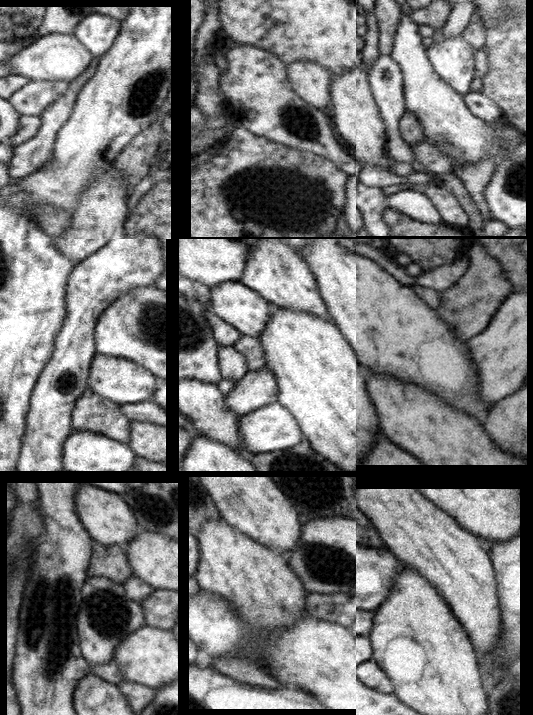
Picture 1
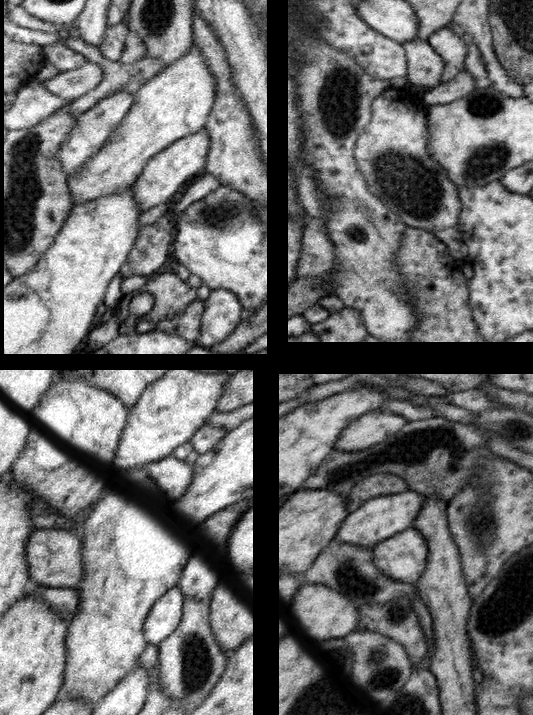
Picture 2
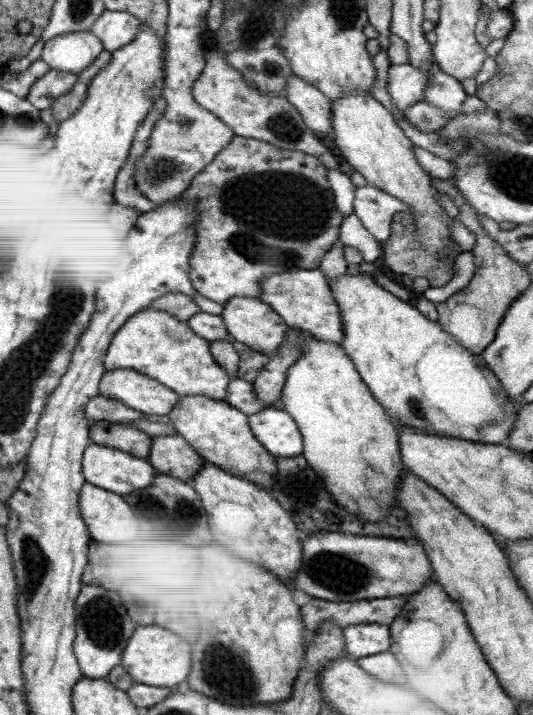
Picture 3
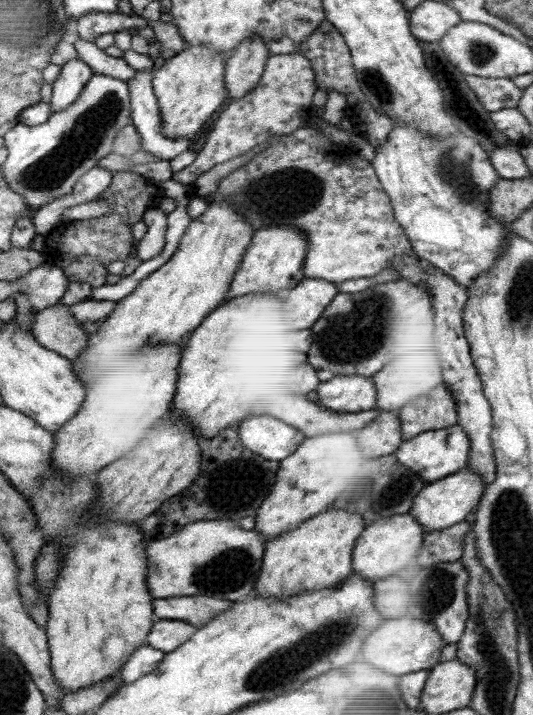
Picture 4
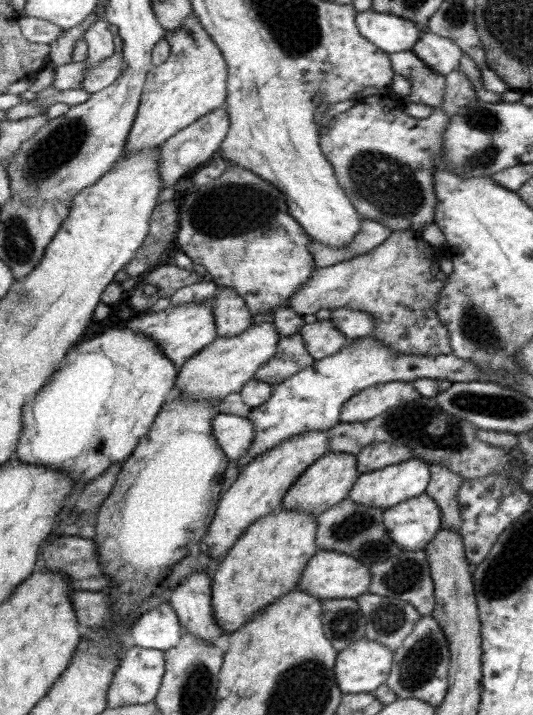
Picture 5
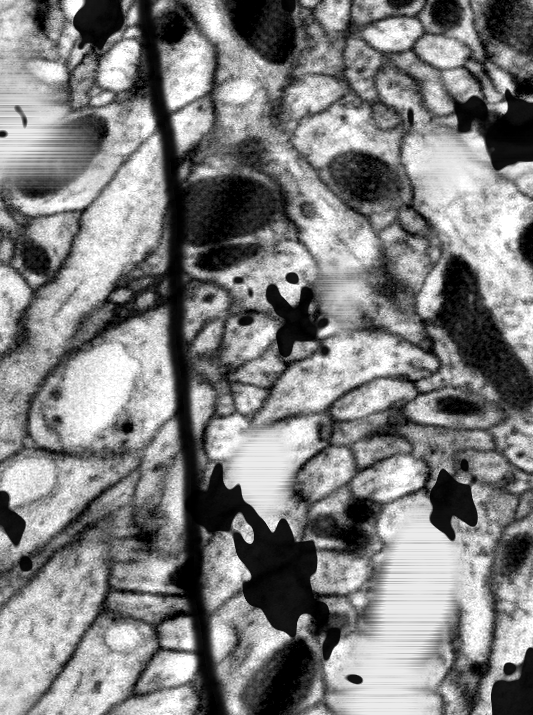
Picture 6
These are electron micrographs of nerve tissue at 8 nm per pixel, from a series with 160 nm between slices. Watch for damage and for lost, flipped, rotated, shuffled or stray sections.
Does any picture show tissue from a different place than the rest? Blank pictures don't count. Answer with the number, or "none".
none

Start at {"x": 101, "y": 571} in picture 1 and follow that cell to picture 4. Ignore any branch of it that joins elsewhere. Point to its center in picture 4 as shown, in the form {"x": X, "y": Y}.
{"x": 448, "y": 546}

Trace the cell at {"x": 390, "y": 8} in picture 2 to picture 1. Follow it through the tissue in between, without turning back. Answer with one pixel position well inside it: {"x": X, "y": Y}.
{"x": 97, "y": 32}

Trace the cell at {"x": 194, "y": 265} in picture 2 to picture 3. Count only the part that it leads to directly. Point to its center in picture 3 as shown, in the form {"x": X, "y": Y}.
{"x": 260, "y": 210}

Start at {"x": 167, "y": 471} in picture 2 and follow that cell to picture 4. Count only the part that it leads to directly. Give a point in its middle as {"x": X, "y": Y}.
{"x": 261, "y": 435}

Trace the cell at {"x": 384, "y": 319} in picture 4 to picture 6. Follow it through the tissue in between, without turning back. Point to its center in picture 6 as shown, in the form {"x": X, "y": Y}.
{"x": 346, "y": 362}

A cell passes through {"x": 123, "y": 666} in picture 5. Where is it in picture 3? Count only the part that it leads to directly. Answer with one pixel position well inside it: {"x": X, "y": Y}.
{"x": 385, "y": 667}

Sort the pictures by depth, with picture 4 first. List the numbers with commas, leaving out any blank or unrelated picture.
4, 1, 3, 6, 5, 2

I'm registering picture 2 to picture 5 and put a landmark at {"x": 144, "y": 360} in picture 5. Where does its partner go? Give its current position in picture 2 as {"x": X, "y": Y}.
{"x": 113, "y": 391}

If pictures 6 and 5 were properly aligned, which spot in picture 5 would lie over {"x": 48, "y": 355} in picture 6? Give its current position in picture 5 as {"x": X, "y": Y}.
{"x": 33, "y": 356}

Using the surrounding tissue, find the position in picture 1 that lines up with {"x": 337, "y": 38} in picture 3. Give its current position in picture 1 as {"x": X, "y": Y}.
{"x": 350, "y": 36}

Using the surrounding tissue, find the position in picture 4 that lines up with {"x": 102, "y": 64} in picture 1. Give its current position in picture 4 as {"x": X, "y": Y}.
{"x": 423, "y": 57}

